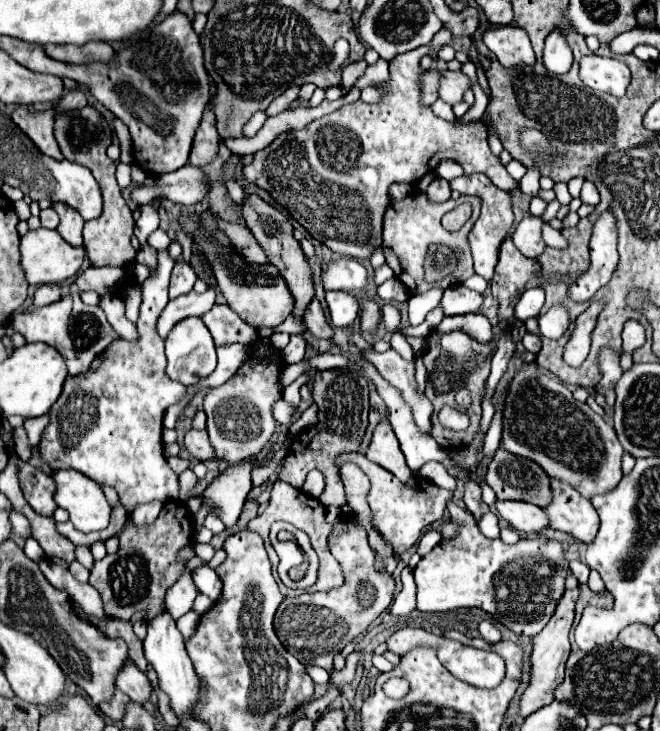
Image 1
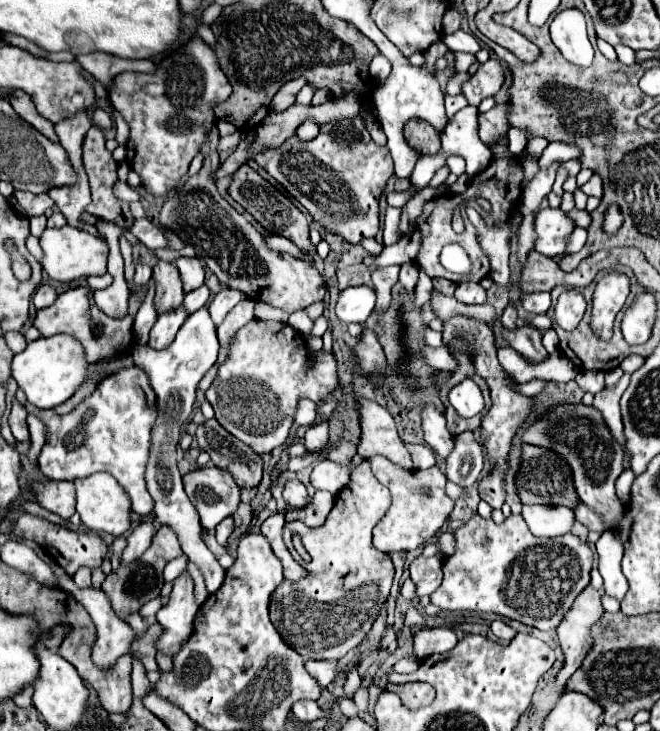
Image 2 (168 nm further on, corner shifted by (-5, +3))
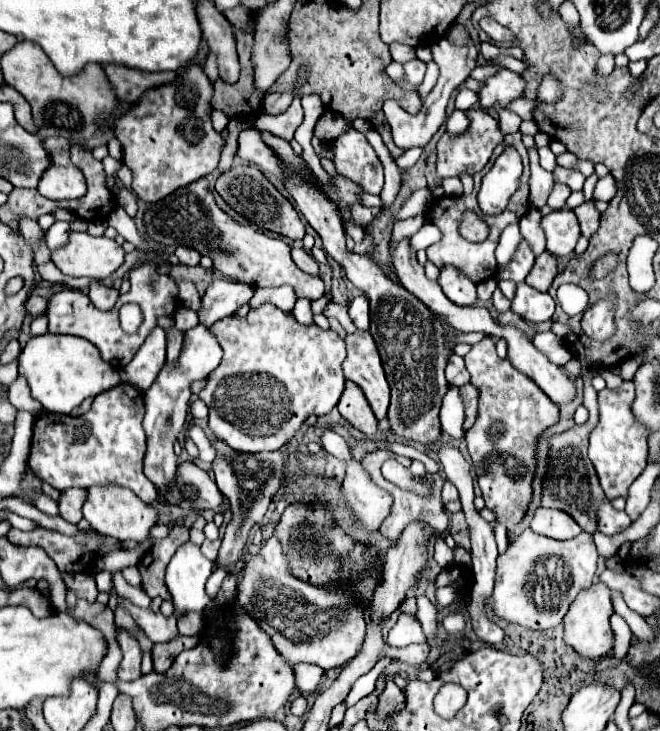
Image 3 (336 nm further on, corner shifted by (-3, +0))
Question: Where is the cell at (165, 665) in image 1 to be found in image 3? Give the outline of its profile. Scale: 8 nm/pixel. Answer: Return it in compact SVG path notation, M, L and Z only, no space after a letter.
M187 541L177 549L177 553L171 557L167 565L167 587L169 587L169 593L173 595L175 615L183 615L183 611L203 611L207 607L211 597L205 591L205 583L211 575L211 569L213 569L213 561L209 561L201 553L199 545Z

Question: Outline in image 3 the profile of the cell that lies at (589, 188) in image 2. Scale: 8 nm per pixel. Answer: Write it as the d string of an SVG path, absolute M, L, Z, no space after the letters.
M611 175L607 177L601 177L595 185L595 191L593 191L593 197L597 201L611 201L617 193L617 185L615 185L615 179Z

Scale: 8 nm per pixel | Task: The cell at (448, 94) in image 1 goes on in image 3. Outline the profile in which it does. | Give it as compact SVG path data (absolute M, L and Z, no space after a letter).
M503 69L489 77L479 91L479 103L483 109L491 109L499 103L501 109L505 109L511 101L521 99L525 93L525 79L519 73L513 73L509 69Z

